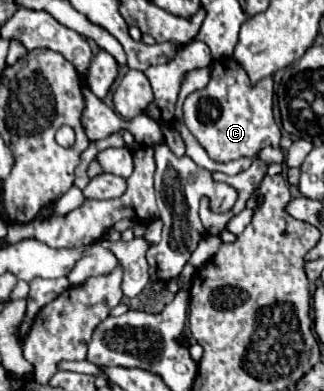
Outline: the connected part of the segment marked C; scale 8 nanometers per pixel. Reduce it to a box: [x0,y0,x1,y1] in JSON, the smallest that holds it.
[185,57,281,163]

